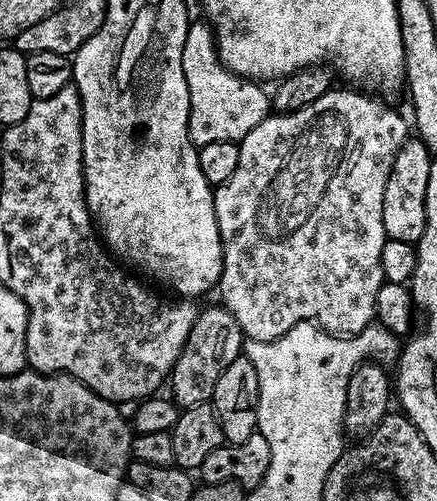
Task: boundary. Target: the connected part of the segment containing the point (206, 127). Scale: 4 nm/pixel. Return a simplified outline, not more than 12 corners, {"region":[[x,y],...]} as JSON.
{"region":[[214,31],[184,40],[190,138],[241,143],[271,113],[257,81],[218,58]]}

